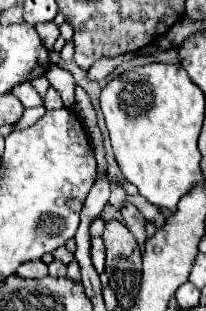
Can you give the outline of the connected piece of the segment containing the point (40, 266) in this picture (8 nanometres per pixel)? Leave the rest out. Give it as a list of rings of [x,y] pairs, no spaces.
[[[26,261],[18,267],[16,275],[24,279],[40,279],[48,275],[48,265],[44,261]]]

